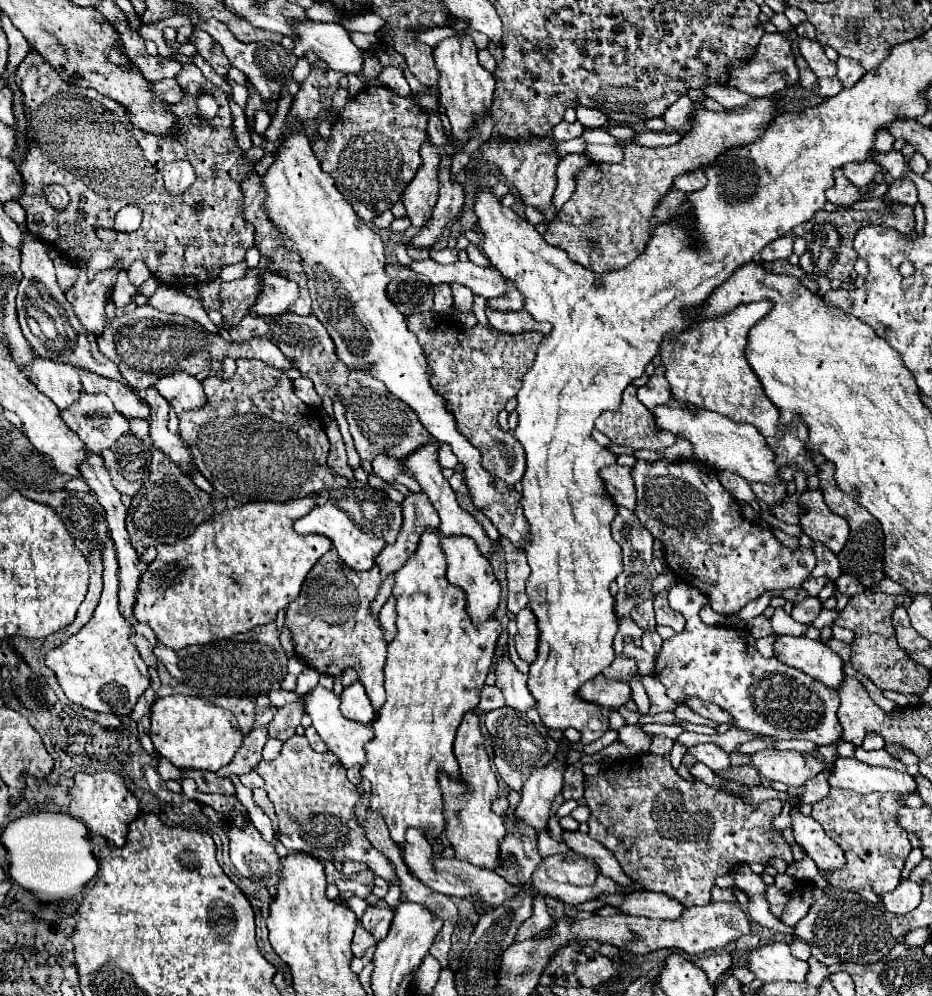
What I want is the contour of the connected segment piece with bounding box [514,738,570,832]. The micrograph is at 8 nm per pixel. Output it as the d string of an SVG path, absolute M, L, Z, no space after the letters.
M562 738L554 758L544 768L536 768L522 788L522 800L516 806L514 816L522 818L528 826L534 826L538 832L546 824L548 810L554 798L562 792L564 772L568 768L568 750L570 742Z

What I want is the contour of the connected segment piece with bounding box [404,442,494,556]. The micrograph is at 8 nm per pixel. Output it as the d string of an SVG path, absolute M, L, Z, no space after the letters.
M428 442L428 444L418 446L418 450L414 450L412 454L406 456L404 464L406 464L406 468L414 474L414 478L418 480L418 484L420 484L420 488L422 488L422 492L430 498L432 506L436 508L436 512L438 512L438 516L440 516L440 528L438 528L438 530L440 530L442 534L446 534L446 536L450 536L450 534L470 536L470 538L474 538L474 542L480 546L480 550L484 552L484 556L490 556L490 554L494 552L494 548L492 548L492 544L490 544L490 540L488 540L484 528L482 528L466 510L460 508L460 504L456 502L454 490L450 488L448 480L444 480L444 476L442 476L442 468L440 468L440 462L438 462L438 442Z

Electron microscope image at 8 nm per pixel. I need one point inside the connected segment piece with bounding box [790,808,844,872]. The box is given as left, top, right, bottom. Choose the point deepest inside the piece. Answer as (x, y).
(828, 855)

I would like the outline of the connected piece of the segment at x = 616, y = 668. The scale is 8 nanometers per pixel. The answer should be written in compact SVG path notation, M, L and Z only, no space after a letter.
M618 654L616 658L614 658L614 662L602 672L606 678L610 678L610 680L618 680L618 676L622 678L622 680L618 680L618 682L630 682L632 678L642 678L642 674L638 672L638 664L636 664L636 660L634 658L628 658L628 656L624 656L624 654Z

